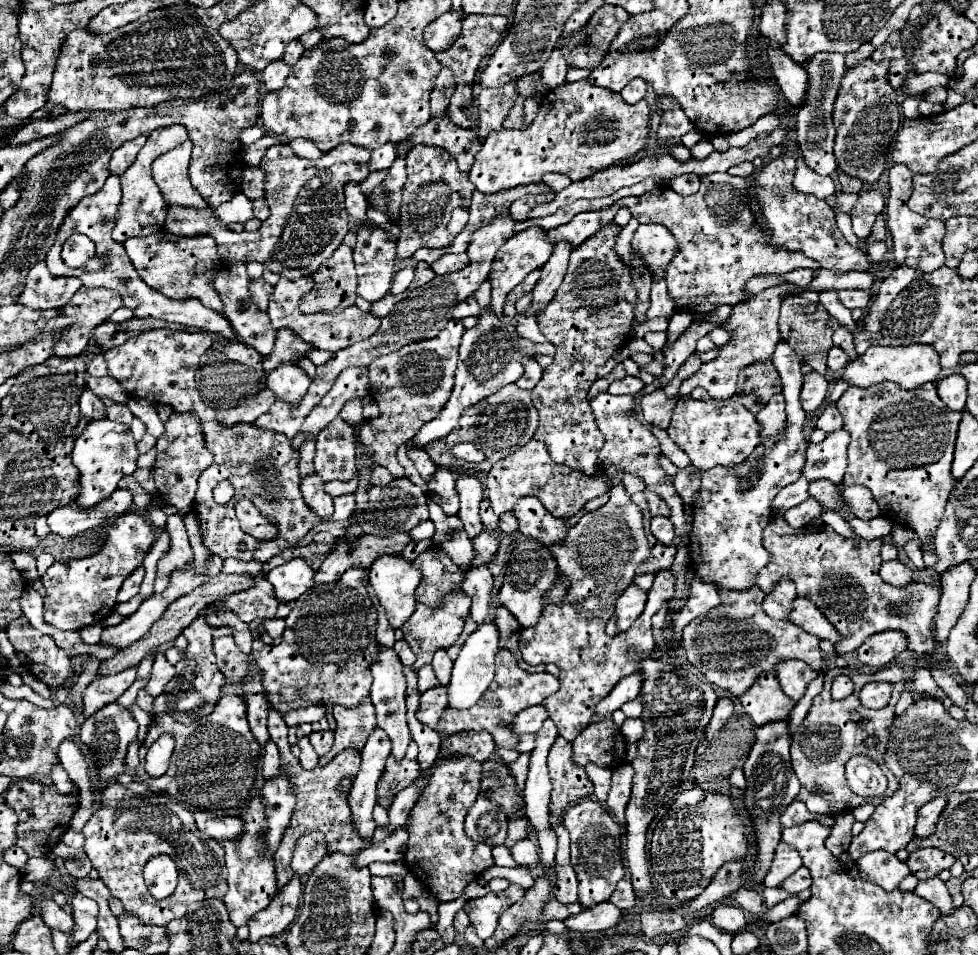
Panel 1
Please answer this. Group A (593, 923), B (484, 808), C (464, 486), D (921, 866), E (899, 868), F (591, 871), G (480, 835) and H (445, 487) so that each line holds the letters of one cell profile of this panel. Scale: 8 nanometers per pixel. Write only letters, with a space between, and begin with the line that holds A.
A
B G
C
D
E
F
H

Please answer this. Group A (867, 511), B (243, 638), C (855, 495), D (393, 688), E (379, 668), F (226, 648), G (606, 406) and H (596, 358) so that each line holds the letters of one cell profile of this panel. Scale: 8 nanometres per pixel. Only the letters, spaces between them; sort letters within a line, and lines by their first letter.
A C
B
D E
F
G
H

